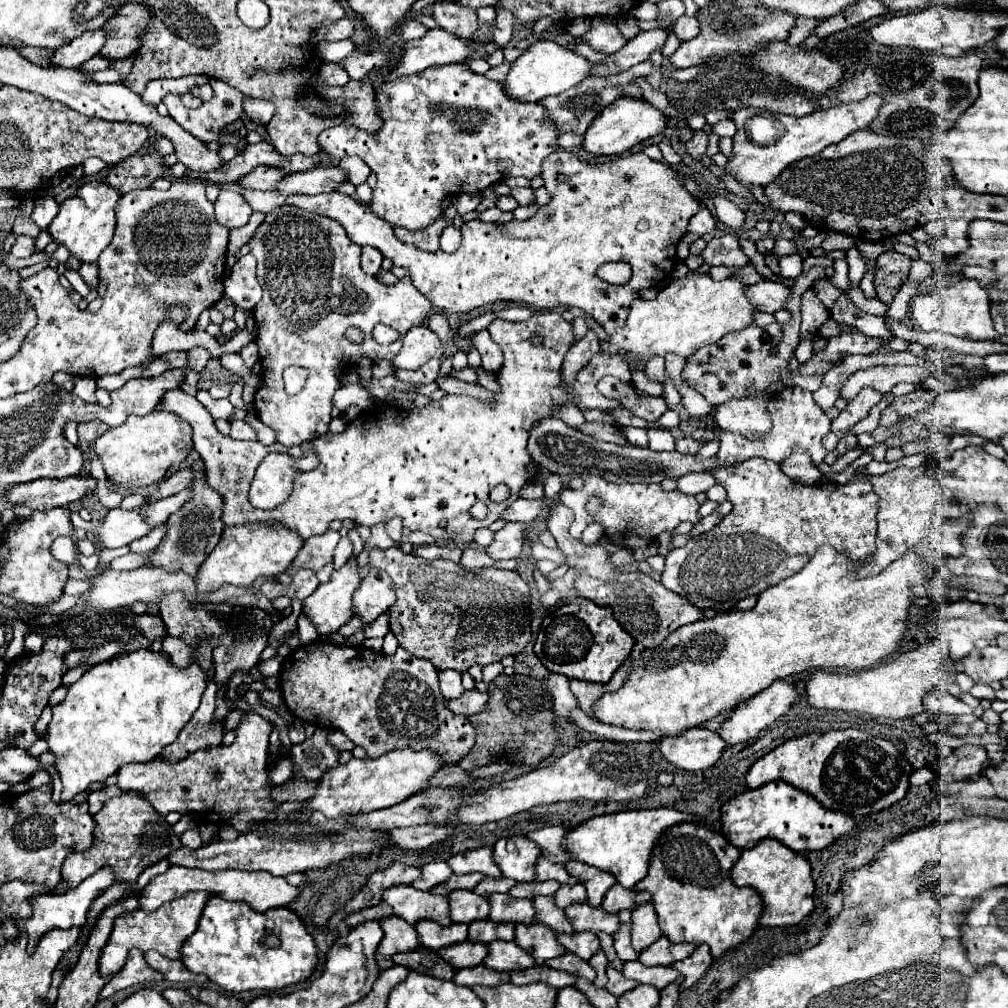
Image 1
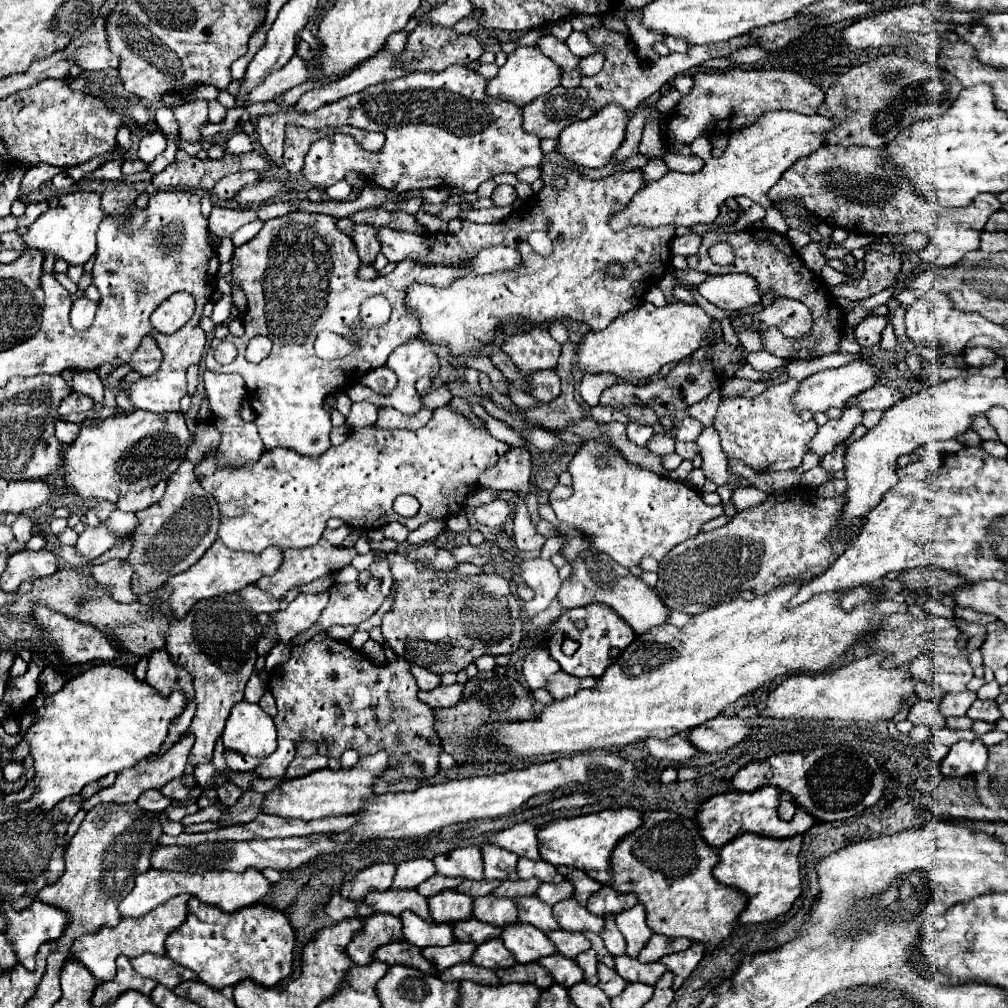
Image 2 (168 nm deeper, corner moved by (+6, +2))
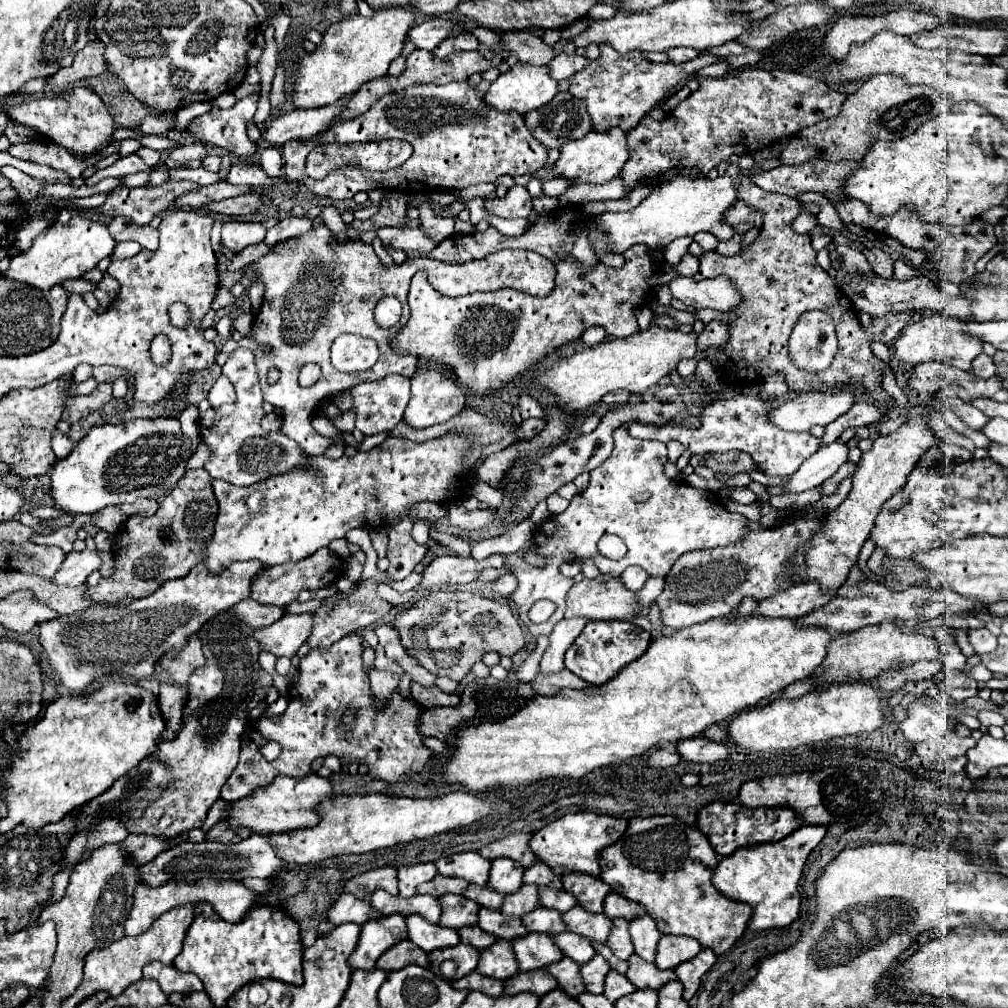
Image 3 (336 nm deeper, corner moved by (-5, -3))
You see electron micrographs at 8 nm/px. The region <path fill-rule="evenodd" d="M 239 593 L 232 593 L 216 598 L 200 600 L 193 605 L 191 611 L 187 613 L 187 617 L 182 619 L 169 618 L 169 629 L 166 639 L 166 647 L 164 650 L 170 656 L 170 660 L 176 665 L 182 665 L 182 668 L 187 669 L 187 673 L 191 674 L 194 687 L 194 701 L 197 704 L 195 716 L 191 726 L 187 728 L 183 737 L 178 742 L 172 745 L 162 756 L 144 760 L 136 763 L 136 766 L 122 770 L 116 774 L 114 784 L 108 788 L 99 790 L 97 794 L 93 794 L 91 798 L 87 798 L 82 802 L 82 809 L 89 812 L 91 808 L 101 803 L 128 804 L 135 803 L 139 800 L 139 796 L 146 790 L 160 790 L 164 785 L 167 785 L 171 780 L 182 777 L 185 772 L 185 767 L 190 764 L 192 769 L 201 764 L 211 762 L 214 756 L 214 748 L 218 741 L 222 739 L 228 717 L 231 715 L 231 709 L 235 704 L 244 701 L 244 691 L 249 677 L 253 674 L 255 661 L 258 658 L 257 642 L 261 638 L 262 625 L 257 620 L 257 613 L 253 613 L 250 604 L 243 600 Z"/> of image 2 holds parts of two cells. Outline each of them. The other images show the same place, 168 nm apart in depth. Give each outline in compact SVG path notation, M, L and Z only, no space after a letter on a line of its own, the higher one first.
M239 593L200 600L193 605L187 617L169 618L169 629L164 650L176 665L182 665L191 674L194 701L197 704L191 726L183 737L193 736L194 744L188 756L188 764L194 769L211 762L214 748L222 739L228 717L235 704L244 701L244 691L253 674L258 658L257 642L261 638L262 625L250 604Z
M193 736L181 737L178 742L172 745L162 756L144 760L136 763L136 766L122 770L119 774L116 774L114 784L108 788L99 790L97 794L93 794L91 798L87 798L82 802L82 809L89 812L91 808L101 803L114 803L114 804L128 804L135 803L139 800L139 796L146 790L160 790L164 785L167 785L171 780L182 777L185 772L185 767L188 765L188 756L190 756L191 748L193 748L194 738Z

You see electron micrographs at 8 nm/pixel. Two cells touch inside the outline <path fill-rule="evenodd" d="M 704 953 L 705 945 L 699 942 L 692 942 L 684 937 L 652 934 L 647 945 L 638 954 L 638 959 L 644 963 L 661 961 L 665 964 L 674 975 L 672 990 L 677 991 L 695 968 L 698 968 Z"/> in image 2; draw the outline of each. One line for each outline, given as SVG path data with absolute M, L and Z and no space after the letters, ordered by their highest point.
M652 934L647 945L645 945L638 954L638 959L640 962L644 963L658 962L663 956L667 956L667 954L687 950L687 948L691 947L691 944L692 940L684 937L670 937L662 936L662 934Z
M692 942L691 947L681 952L667 954L661 958L668 971L673 975L672 990L677 991L679 987L689 978L689 975L698 968L698 964L703 959L706 948L704 944Z

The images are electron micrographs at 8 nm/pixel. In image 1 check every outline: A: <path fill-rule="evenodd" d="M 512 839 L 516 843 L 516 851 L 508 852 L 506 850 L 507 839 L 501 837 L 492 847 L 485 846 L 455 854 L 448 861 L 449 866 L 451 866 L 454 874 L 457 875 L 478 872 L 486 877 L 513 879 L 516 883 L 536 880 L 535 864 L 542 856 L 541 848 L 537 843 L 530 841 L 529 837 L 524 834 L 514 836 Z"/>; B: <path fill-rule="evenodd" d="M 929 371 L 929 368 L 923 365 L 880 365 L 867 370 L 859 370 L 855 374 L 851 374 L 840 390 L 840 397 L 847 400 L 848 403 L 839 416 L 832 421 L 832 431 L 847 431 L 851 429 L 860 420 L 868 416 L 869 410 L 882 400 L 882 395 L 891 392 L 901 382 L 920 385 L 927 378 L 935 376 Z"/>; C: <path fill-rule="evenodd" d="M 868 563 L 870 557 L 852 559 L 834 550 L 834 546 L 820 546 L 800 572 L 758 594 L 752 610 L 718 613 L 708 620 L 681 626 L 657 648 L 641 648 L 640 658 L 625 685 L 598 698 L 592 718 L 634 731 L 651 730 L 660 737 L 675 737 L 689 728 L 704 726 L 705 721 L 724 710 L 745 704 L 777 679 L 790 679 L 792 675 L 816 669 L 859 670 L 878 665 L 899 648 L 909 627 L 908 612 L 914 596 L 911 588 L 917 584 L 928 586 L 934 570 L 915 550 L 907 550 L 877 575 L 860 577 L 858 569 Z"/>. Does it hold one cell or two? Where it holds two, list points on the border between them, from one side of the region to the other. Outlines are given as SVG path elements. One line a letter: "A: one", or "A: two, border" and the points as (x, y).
A: two, border (492, 847), (492, 857), (503, 876)
B: two, border (881, 395), (872, 387), (864, 386), (848, 401)
C: one

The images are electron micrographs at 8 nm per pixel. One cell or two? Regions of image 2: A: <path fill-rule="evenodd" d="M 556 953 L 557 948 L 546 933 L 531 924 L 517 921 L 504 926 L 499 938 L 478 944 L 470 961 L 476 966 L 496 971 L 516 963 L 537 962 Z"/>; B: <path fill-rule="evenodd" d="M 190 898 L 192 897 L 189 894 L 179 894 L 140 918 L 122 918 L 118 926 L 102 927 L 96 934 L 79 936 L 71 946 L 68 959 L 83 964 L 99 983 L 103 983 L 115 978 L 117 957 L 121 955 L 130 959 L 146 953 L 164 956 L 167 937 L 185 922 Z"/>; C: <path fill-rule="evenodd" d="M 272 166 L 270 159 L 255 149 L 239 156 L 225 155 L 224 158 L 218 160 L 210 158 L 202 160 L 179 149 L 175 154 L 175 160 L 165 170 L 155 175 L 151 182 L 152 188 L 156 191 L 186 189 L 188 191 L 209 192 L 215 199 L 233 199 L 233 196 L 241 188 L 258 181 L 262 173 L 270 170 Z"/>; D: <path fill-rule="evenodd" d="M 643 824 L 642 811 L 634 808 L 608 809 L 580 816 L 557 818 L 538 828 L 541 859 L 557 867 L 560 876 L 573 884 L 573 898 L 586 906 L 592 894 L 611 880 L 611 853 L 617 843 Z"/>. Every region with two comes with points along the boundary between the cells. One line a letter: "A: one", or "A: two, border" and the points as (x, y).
A: two, border (500, 937), (502, 943), (516, 962)
B: one
C: two, border (261, 174), (251, 169), (228, 173), (221, 177), (208, 191)
D: two, border (557, 867), (568, 865), (582, 869), (602, 884)

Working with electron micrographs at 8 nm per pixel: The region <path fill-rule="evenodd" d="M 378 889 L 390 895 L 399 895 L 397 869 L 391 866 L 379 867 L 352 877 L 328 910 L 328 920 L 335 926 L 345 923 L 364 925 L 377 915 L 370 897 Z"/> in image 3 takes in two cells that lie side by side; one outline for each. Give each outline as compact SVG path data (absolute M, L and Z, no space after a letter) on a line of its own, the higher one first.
M391 866L379 867L352 877L343 888L343 892L357 899L367 899L374 891L383 889L390 895L399 895L397 869Z
M343 892L328 910L328 920L335 926L345 923L364 925L376 917L376 912L367 899L357 899L354 895Z

